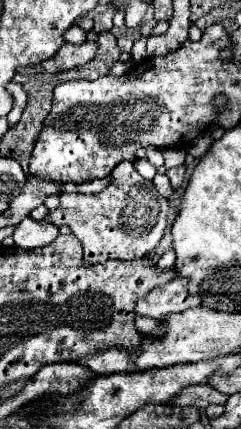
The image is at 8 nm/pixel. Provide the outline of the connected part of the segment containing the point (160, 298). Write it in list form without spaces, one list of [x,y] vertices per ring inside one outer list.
[[[176,278],[168,286],[156,288],[150,294],[146,294],[136,304],[136,314],[162,320],[162,318],[168,318],[170,314],[198,308],[202,306],[202,302],[204,300],[200,294],[188,292],[188,278]]]

